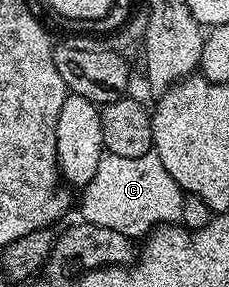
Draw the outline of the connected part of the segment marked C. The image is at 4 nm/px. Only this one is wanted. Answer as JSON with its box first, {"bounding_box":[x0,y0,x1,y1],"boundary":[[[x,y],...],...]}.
{"bounding_box":[80,151,185,240],"boundary":[[[154,151],[138,158],[104,153],[84,192],[80,216],[84,223],[115,230],[134,240],[148,235],[157,225],[180,221],[185,197]]]}

